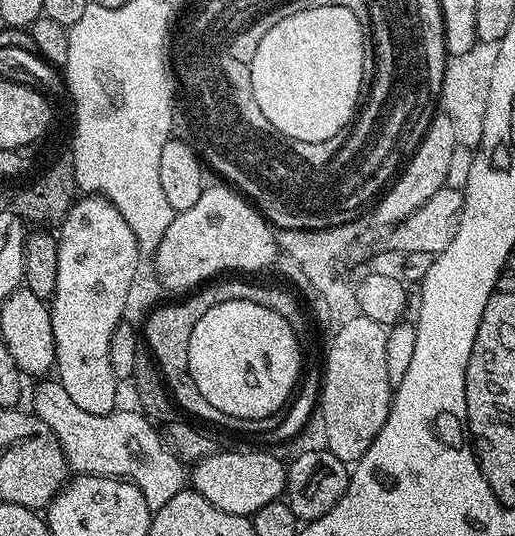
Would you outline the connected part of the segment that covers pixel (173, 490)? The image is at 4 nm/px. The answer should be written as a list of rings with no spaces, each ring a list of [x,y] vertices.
[[[43,379],[36,385],[33,412],[51,428],[76,474],[129,480],[145,495],[145,503],[153,511],[165,507],[188,484],[185,465],[167,449],[162,432],[142,412],[120,408],[114,413],[89,415],[65,395],[58,379]]]

